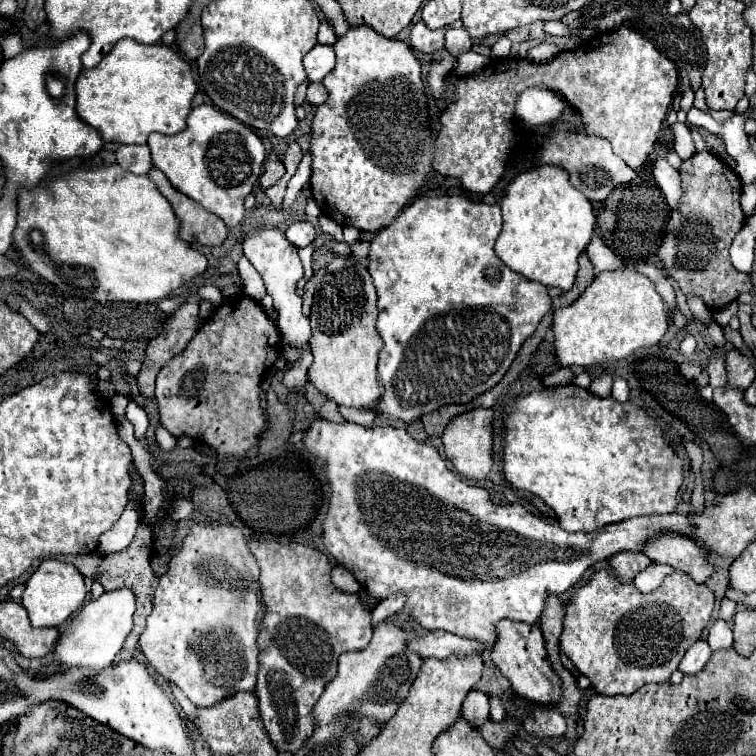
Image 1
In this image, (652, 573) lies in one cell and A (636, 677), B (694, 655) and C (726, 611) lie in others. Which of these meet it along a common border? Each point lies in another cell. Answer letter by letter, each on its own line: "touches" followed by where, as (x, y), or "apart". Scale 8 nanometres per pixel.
A: touches (653, 590)
B: apart
C: apart

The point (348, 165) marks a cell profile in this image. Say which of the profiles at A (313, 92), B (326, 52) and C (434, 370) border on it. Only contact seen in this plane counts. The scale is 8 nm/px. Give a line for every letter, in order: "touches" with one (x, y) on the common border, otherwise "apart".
A: touches (326, 92)
B: touches (334, 63)
C: touches (392, 221)

